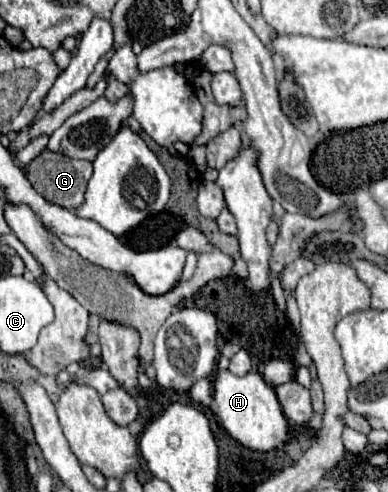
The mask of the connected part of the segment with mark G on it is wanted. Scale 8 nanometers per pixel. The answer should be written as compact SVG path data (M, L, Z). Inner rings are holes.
M43 150L29 166L27 166L27 178L31 186L53 204L59 204L69 210L77 210L85 200L85 188L93 174L93 166L87 160L71 160L69 156L63 156L59 152Z

